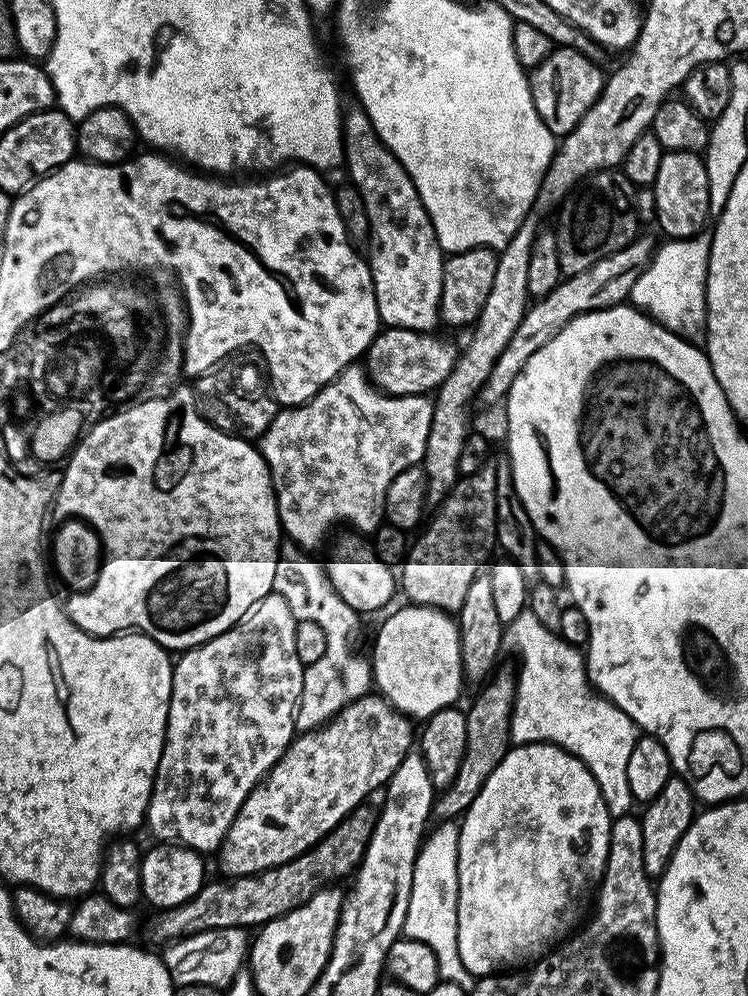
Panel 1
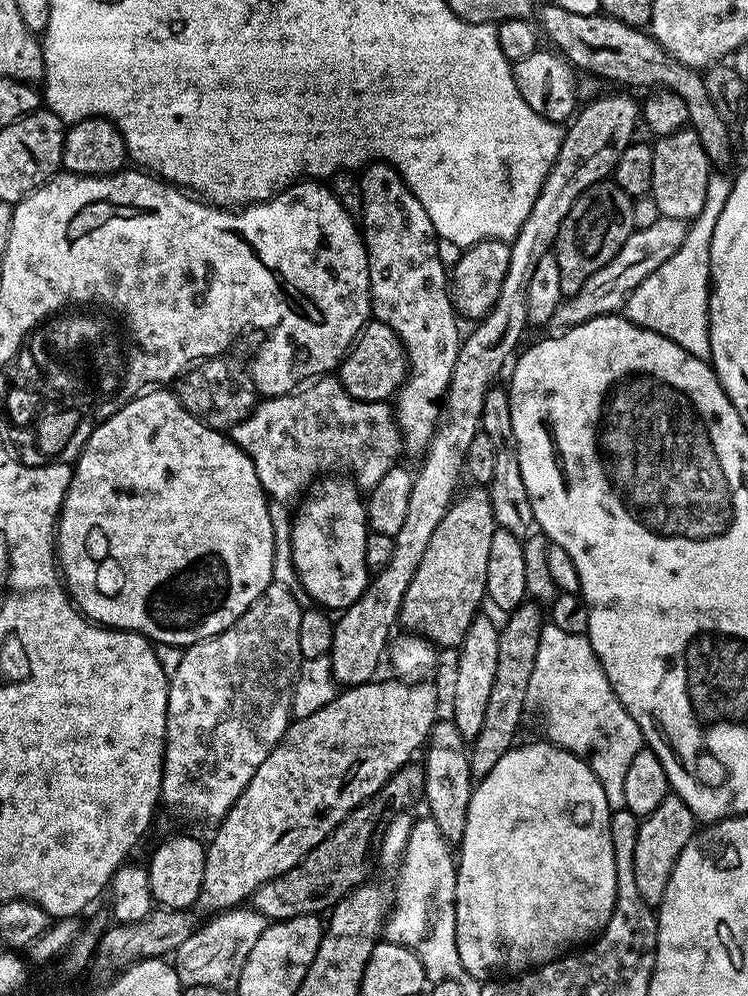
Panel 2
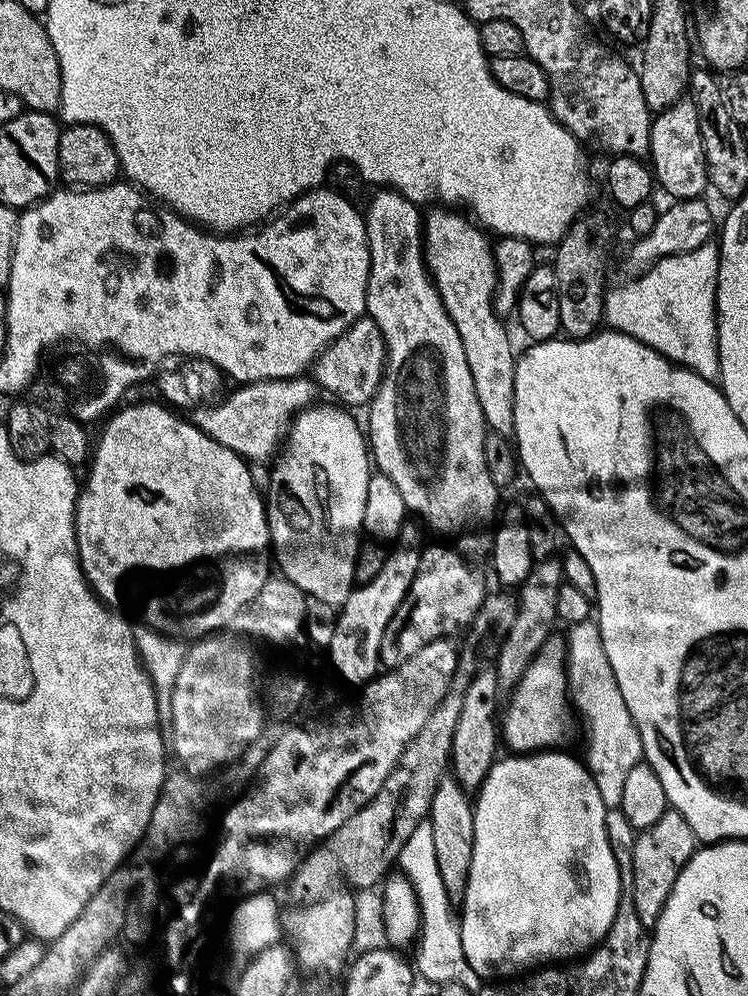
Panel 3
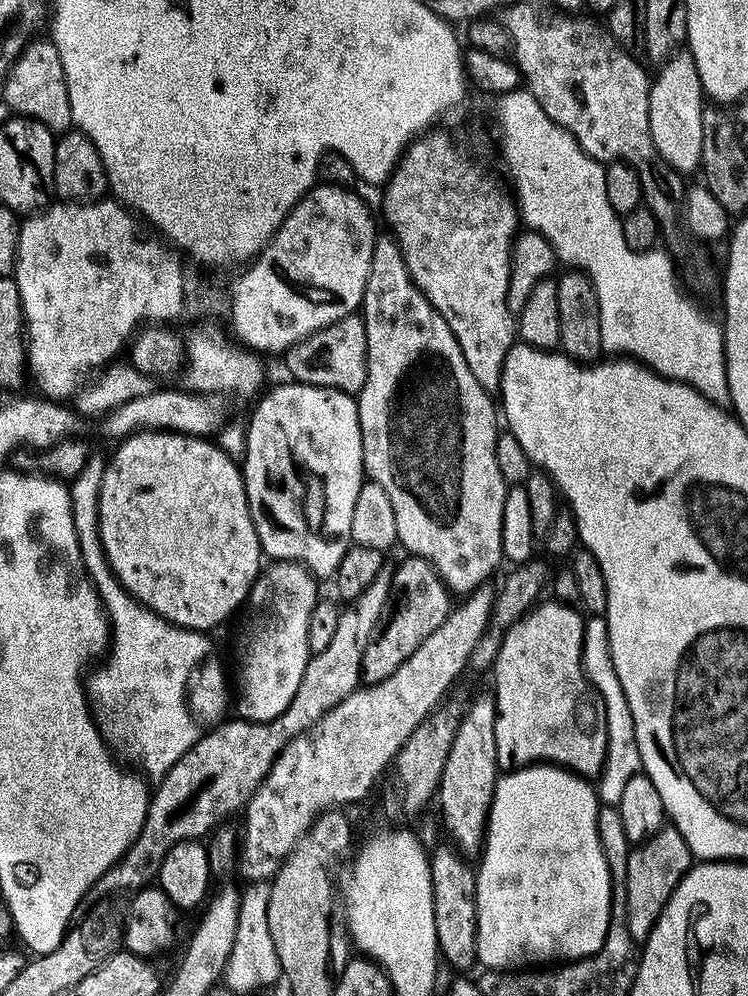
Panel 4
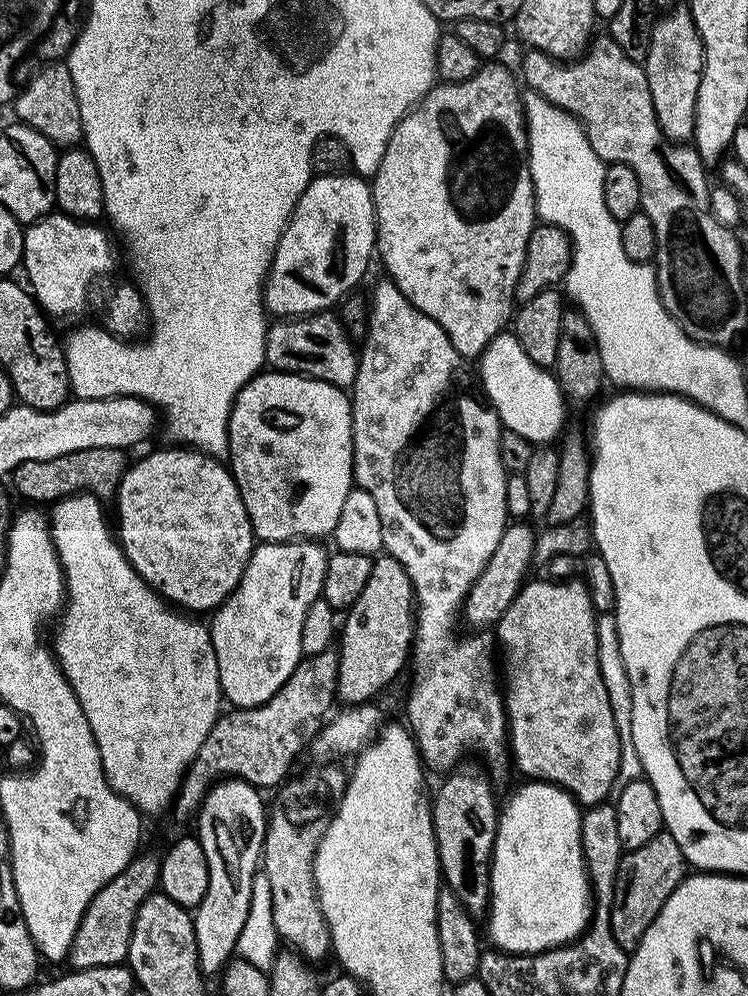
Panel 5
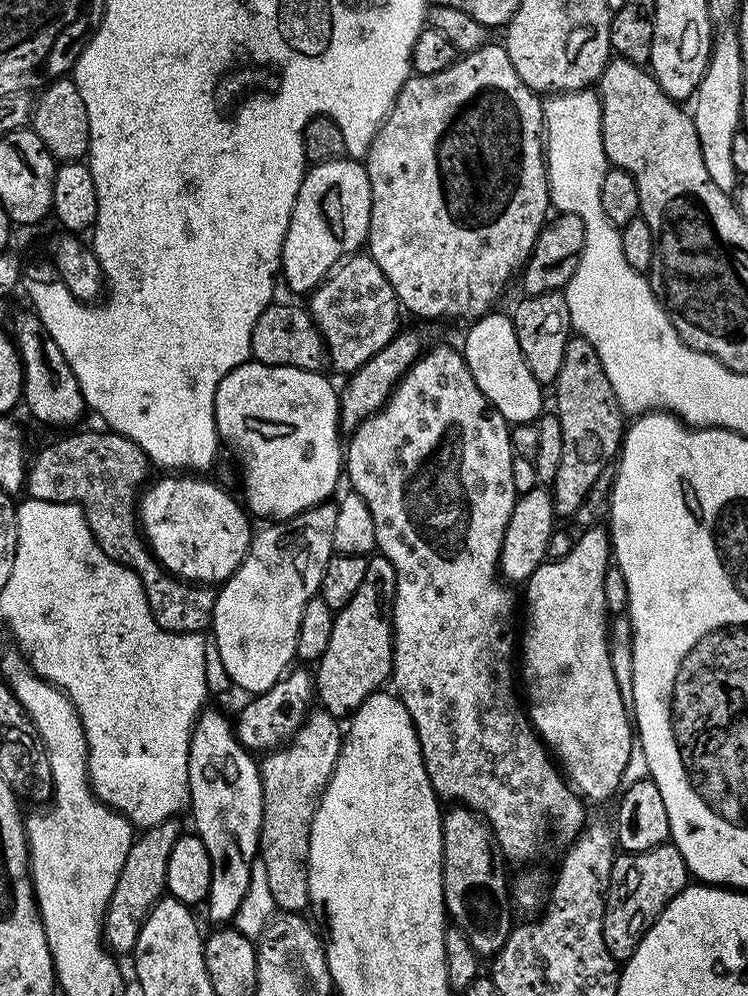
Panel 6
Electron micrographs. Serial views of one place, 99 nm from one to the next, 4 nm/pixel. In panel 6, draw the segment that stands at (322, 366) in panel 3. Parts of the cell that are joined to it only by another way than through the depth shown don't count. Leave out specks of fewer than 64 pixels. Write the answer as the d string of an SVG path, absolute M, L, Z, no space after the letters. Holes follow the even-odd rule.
M273 302L264 308L262 314L258 314L258 322L254 322L251 359L266 366L290 366L307 372L320 372L326 364L326 349L322 334L307 307Z

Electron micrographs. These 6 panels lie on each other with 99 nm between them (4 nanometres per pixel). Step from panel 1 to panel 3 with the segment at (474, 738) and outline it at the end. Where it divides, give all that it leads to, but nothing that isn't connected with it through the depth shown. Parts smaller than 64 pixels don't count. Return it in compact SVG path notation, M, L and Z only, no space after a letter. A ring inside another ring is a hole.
M559 559L539 560L533 563L529 576L519 584L516 596L516 613L510 625L510 634L506 634L506 642L496 655L494 667L498 686L502 690L515 688L518 678L530 666L530 662L538 654L548 637L553 635L557 627L556 611L558 610L558 586L564 583L564 566Z

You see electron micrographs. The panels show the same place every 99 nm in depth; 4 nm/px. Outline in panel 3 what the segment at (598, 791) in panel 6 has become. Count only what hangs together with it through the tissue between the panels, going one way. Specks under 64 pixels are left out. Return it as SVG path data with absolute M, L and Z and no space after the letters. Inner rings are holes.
M559 635L548 637L536 657L526 666L522 678L511 689L512 701L502 712L502 740L516 754L535 754L545 750L560 750L578 736L578 720L568 694L568 662L566 644Z

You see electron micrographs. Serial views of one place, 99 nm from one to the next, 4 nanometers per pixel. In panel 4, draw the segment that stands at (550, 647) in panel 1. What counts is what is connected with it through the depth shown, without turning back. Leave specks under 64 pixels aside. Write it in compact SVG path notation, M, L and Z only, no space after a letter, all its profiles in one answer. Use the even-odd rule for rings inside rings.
M589 615L584 625L584 672L592 687L596 689L596 693L604 699L604 709L608 719L608 749L604 768L598 777L598 800L604 806L619 806L622 802L622 793L630 778L641 775L642 769L638 738L634 734L634 718L630 714L622 682L618 682L618 674L614 670L608 622L604 616Z

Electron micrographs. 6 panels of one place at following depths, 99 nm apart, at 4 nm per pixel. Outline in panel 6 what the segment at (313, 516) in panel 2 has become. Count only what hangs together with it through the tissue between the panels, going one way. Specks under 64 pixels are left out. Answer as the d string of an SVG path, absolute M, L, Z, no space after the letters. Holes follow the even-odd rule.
M255 362L243 364L230 370L230 374L218 382L214 414L216 433L220 435L223 447L236 455L244 471L242 500L253 517L261 516L264 522L286 521L299 512L325 503L336 483L342 480L340 398L324 374L290 366L266 366Z

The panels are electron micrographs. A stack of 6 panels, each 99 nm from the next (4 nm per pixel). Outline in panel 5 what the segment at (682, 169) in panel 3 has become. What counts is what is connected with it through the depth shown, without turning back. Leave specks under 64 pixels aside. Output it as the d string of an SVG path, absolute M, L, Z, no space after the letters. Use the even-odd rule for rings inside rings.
M673 6L657 19L652 27L650 54L642 67L650 86L654 114L665 137L672 142L691 141L696 130L698 86L704 73L704 47L687 6Z

